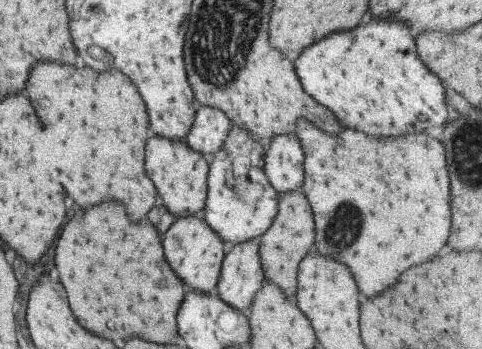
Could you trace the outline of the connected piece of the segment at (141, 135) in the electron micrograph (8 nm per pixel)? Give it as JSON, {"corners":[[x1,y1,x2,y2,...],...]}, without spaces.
{"corners":[[38,63,26,83,26,93,32,101,34,111,38,111,38,119,44,129,52,135,68,135,64,141,64,165,70,167,66,175,62,175,62,185,68,197,80,207,92,207,102,201,118,201,126,207,130,221,142,221,148,211,156,205,156,189,144,171,144,147,146,147,146,131,148,131,148,115,144,101,140,99,136,87,126,79,126,75,118,71,108,71,96,75,88,67,76,69,68,65,56,63]]}

